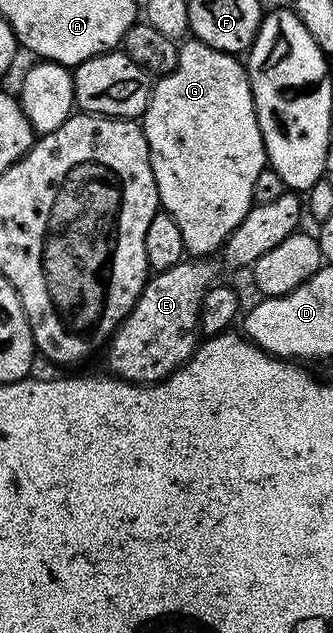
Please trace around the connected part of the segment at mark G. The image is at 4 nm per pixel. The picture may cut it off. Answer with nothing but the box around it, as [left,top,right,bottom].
[141,40,268,256]

